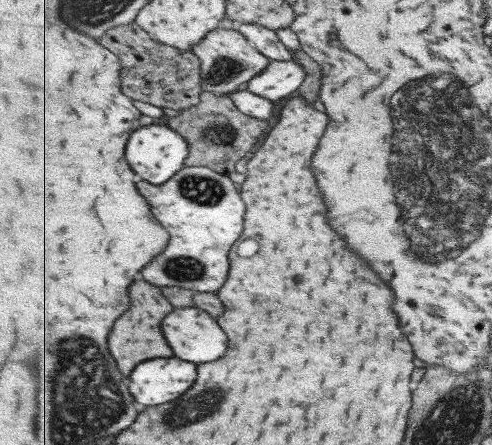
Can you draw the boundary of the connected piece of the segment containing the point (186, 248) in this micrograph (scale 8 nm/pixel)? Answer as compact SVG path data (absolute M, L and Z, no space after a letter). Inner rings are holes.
M184 168L170 180L170 184L154 186L150 182L140 182L142 194L150 200L154 214L166 228L170 228L172 240L170 248L158 260L144 268L146 282L159 287L179 287L196 292L218 292L230 272L230 248L238 242L244 232L246 202L242 200L236 184L210 168ZM198 260L204 266L194 266ZM196 284L196 286L194 286Z

